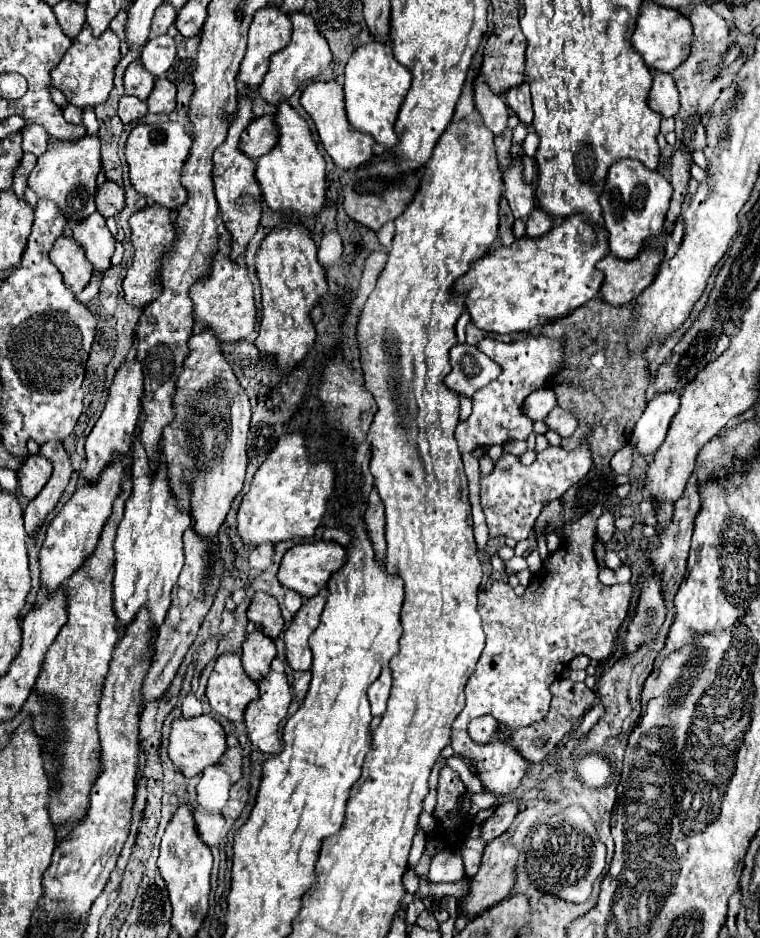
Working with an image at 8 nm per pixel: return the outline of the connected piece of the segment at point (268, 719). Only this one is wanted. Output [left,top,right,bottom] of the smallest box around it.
[245,672,291,754]

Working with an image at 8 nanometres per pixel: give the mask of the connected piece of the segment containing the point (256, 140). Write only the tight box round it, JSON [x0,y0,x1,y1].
[239,114,277,160]

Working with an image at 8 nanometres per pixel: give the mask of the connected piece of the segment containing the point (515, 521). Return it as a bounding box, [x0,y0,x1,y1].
[481,444,591,540]

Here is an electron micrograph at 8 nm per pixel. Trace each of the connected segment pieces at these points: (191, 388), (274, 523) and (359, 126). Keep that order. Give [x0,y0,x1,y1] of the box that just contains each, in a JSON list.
[[161,330,251,540],[237,432,333,546],[345,40,411,148]]

